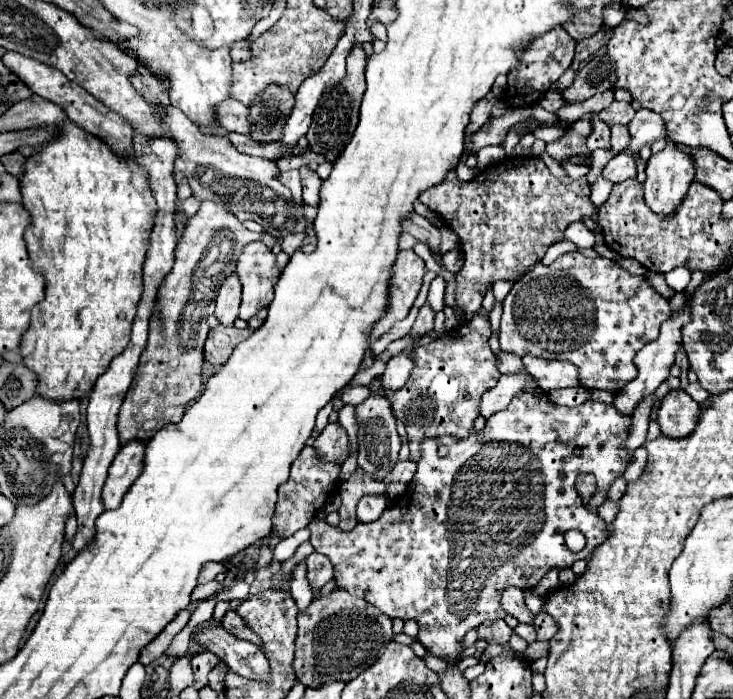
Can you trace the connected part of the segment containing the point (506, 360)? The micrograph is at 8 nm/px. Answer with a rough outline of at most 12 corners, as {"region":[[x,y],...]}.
{"region":[[512,353],[498,355],[500,373],[520,371],[522,359]]}

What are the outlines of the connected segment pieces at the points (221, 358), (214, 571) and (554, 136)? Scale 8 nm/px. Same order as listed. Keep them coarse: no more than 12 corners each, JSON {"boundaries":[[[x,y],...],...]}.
{"boundaries":[[[252,329],[210,331],[204,345],[208,367],[220,367]],[[208,563],[198,583],[208,583],[218,573],[226,573],[222,563]],[[561,126],[538,127],[536,139],[549,143],[562,137],[566,128]]]}

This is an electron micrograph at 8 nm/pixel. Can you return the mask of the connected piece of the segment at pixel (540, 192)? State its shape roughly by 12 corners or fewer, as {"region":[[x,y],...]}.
{"region":[[514,157],[420,201],[460,237],[456,309],[516,281],[570,223],[586,177]]}

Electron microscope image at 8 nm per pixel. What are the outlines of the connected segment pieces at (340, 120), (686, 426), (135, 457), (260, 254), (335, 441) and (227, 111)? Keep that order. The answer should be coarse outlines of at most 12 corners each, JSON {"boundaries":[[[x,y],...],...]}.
{"boundaries":[[[356,45],[346,77],[322,95],[308,149],[334,163],[358,125],[366,55]],[[682,389],[660,403],[664,435],[694,431],[700,405]],[[144,441],[120,447],[102,491],[116,509],[144,469]],[[248,243],[236,263],[240,319],[268,307],[278,281],[276,255]],[[328,423],[316,437],[320,459],[344,463],[348,435],[338,423]],[[226,99],[216,107],[224,129],[250,135],[248,105]]]}

